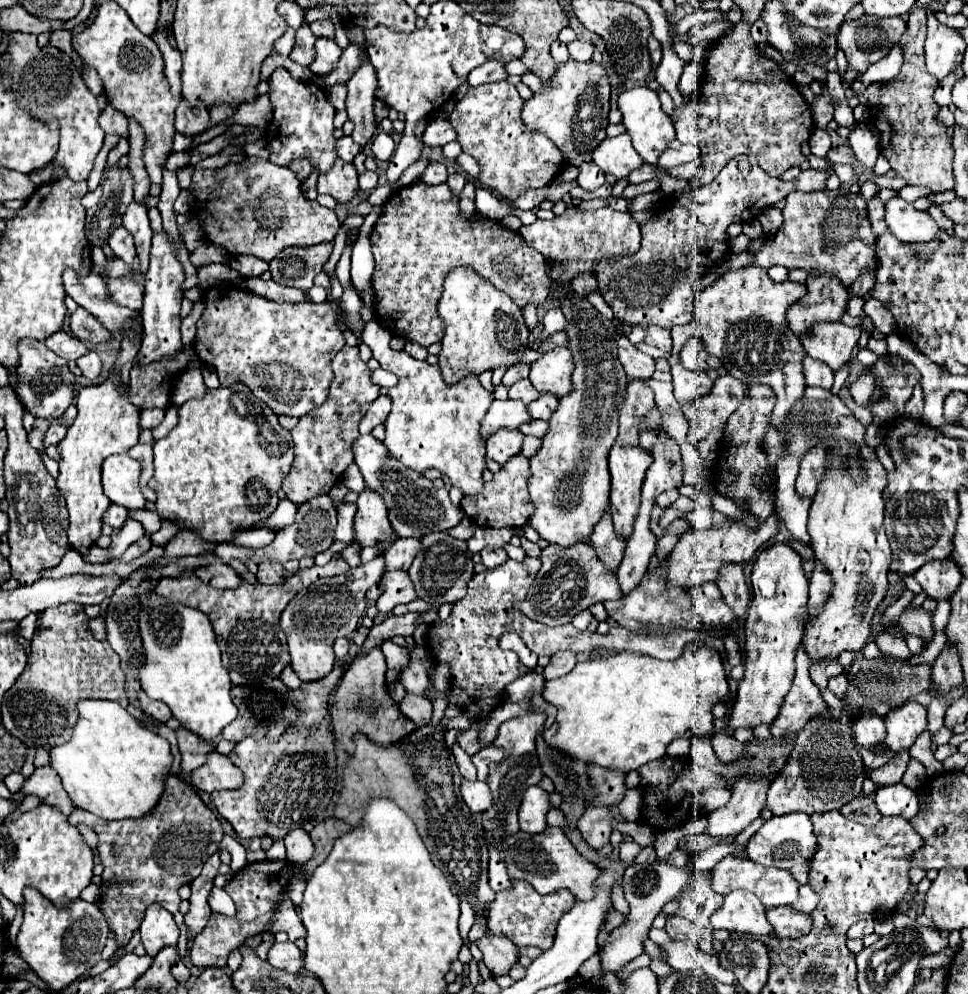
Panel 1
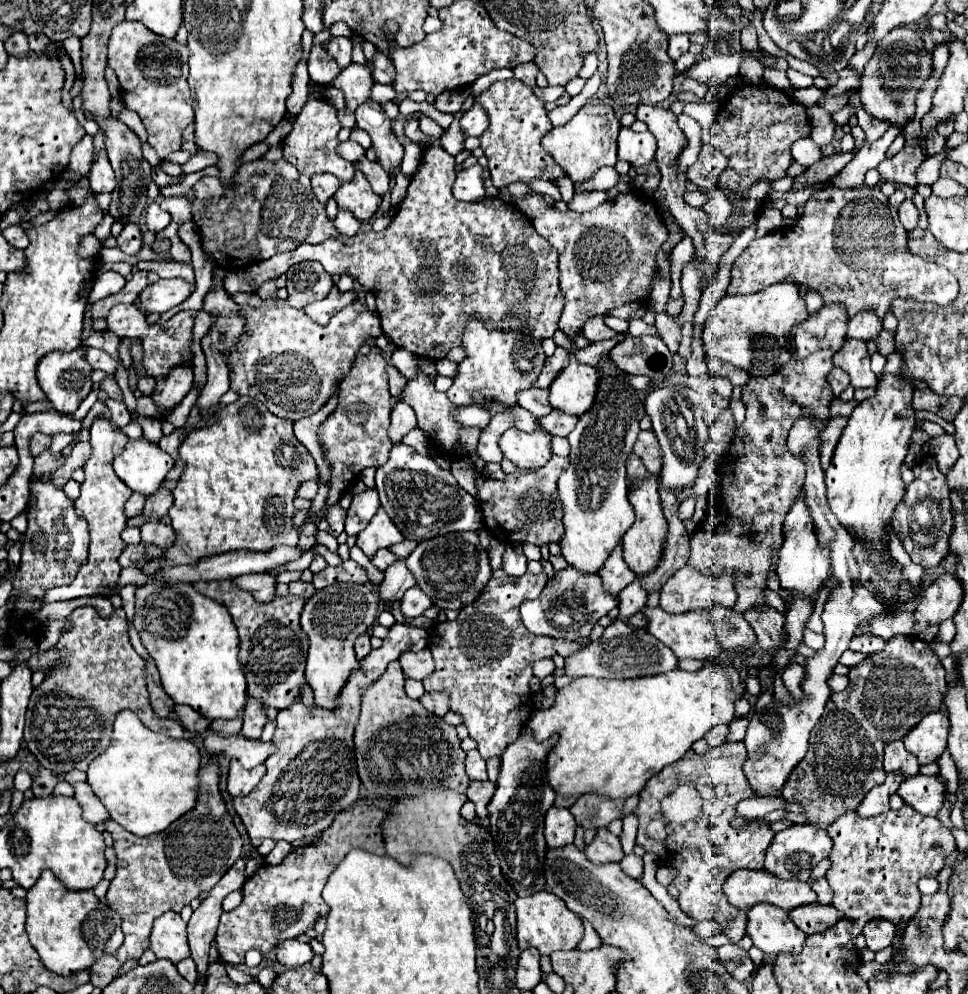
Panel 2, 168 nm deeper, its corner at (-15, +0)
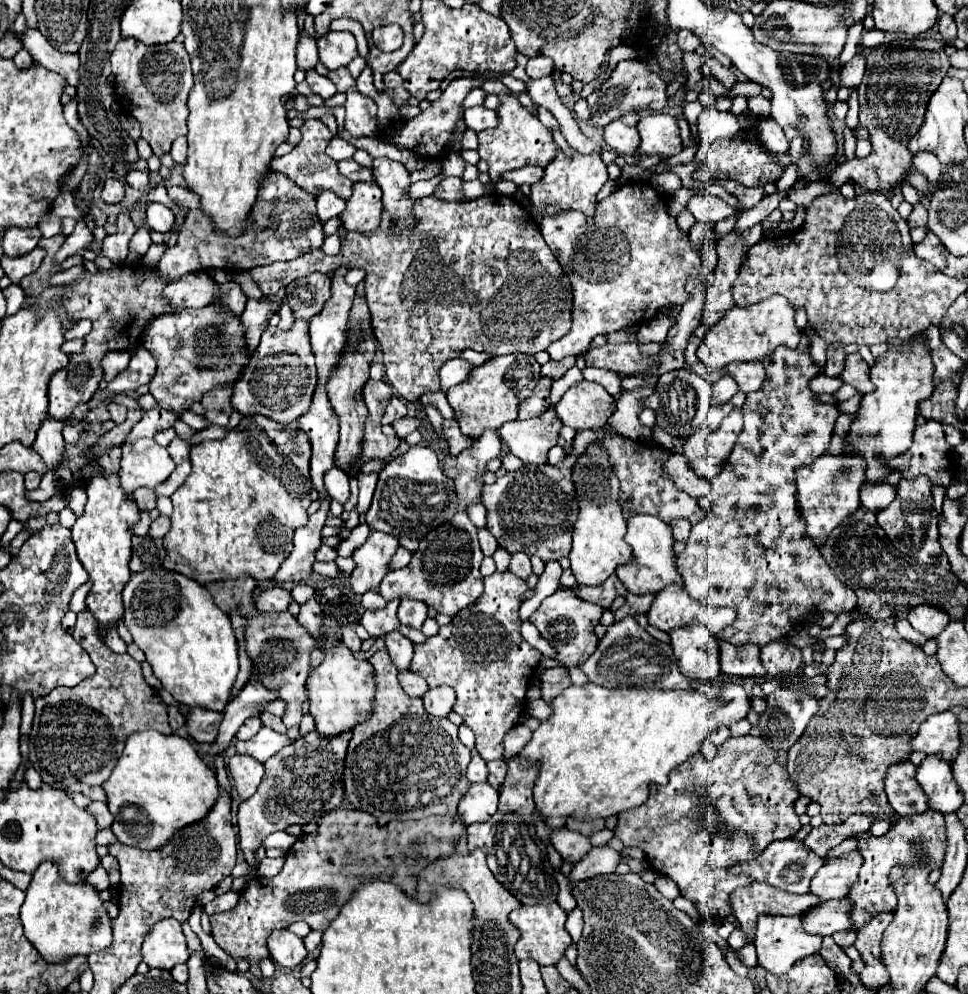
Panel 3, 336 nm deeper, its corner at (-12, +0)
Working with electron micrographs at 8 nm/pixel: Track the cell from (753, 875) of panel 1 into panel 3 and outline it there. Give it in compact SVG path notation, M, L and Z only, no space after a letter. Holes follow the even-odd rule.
M753 881L747 887L739 887L731 893L731 911L735 919L739 921L739 927L747 933L747 943L753 941L753 929L757 915L769 913L769 915L801 915L803 911L811 909L819 903L817 895L805 893L805 895L793 895L787 891L781 891L773 885L765 885L759 881Z

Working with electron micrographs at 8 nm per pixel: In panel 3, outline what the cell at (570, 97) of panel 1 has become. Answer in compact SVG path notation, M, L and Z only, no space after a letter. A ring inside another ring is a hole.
M573 149L573 155L565 155L559 151L555 159L545 167L545 177L539 183L531 185L529 201L537 207L545 207L547 213L577 209L591 217L595 213L597 203L595 195L599 193L603 183L607 183L607 165L603 163L601 153L583 155L577 149Z

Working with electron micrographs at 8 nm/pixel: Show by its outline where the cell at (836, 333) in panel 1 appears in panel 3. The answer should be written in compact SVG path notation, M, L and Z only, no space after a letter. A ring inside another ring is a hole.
M859 353L847 355L845 367L843 367L839 377L843 379L843 383L853 385L859 393L871 393L873 391L873 383L869 381L869 365L861 359Z

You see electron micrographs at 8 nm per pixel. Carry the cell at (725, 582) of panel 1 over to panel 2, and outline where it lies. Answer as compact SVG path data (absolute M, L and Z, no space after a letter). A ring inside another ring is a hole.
M764 607L758 611L744 613L744 619L756 631L760 649L768 657L772 657L772 653L776 653L776 649L780 649L780 641L784 641L784 637L780 637L780 629L784 629L784 615L774 611L772 607Z

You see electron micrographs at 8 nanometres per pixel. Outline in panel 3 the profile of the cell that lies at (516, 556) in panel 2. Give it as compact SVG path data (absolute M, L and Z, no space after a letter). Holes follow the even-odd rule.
M513 553L511 555L511 565L509 565L509 571L521 579L527 579L533 569L531 569L531 563L529 563L529 555L527 553Z

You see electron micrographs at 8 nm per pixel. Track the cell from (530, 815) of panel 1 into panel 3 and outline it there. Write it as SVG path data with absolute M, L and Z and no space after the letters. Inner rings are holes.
M567 827L553 829L549 835L549 841L555 847L555 851L563 857L563 861L569 861L569 863L581 861L581 857L585 857L585 853L593 847L587 837Z

